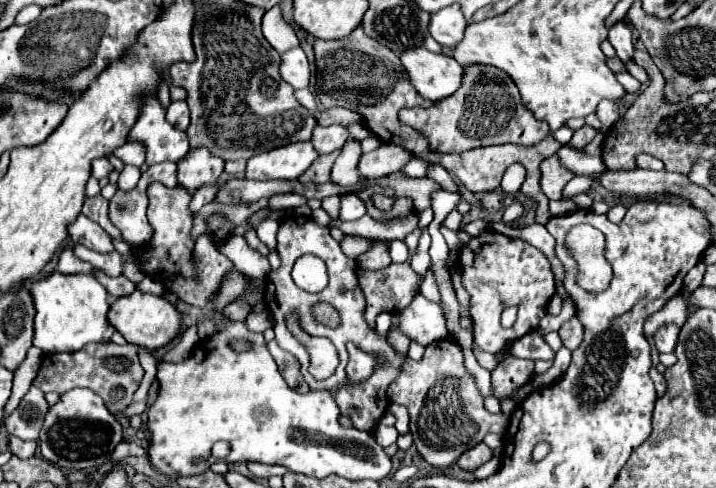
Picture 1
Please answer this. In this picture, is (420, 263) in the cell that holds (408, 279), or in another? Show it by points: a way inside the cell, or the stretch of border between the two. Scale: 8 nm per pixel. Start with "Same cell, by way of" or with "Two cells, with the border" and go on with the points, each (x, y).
Two cells, with the border (409, 261), (413, 270), (419, 275), (420, 278), (422, 278), (422, 280), (420, 280), (420, 284), (418, 284), (418, 288), (416, 288), (416, 294)

